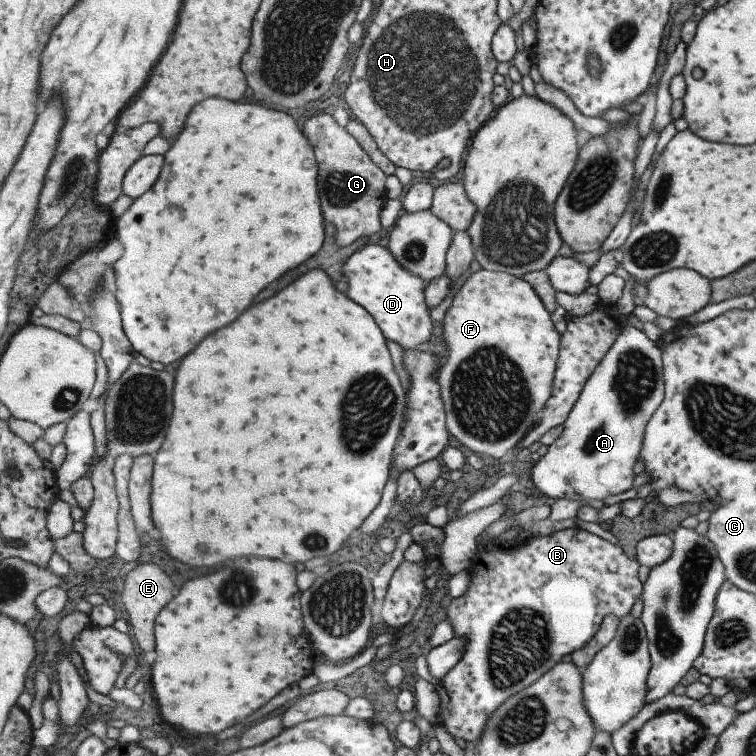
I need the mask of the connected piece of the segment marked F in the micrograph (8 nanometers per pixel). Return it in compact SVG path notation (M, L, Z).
M483 268L471 274L454 295L443 319L443 334L446 345L449 344L449 358L441 370L441 390L445 392L449 432L474 453L503 458L539 422L539 412L552 398L563 336L557 332L549 309L529 281Z

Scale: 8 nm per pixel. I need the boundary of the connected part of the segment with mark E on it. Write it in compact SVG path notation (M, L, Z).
M139 563L127 576L122 594L122 604L128 614L130 633L137 647L145 652L155 650L155 618L175 598L173 580L157 564Z

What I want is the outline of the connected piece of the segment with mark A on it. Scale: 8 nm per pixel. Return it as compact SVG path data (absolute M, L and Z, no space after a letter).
M627 324L621 330L616 343L610 348L599 366L584 386L580 399L565 421L560 436L548 447L548 451L531 469L536 492L548 497L571 500L604 500L621 494L633 486L633 466L640 459L648 422L656 414L666 397L663 349L651 340L643 330Z

